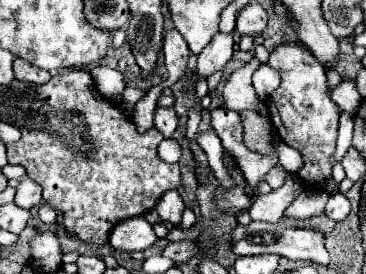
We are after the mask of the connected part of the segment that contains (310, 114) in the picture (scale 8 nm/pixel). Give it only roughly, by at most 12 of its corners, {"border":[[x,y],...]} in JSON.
{"border":[[279,44],[269,120],[321,186],[331,176],[339,106],[325,68],[301,44]]}

